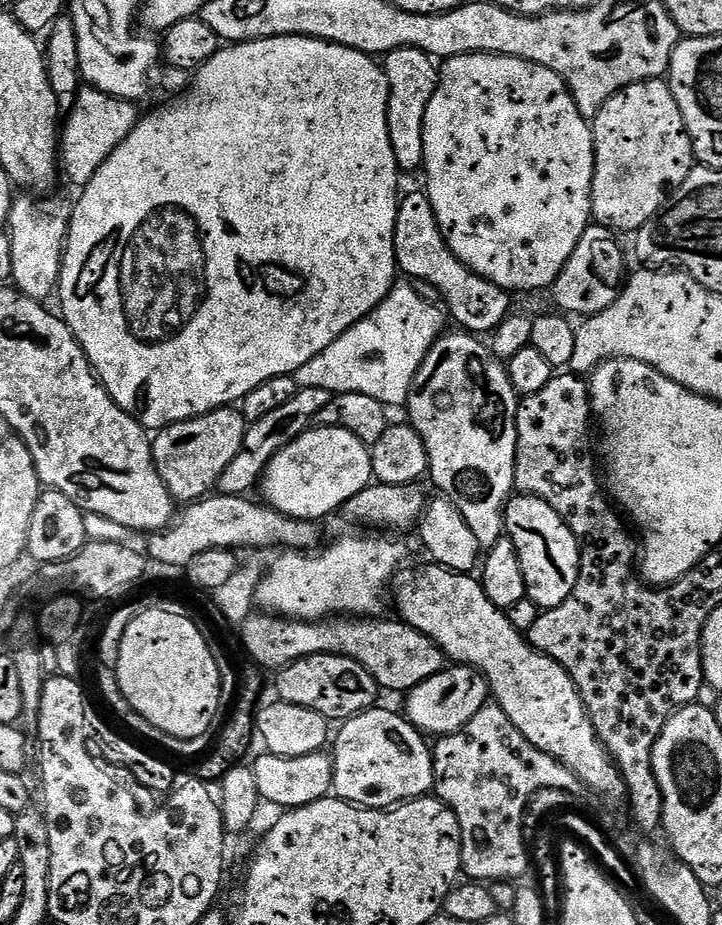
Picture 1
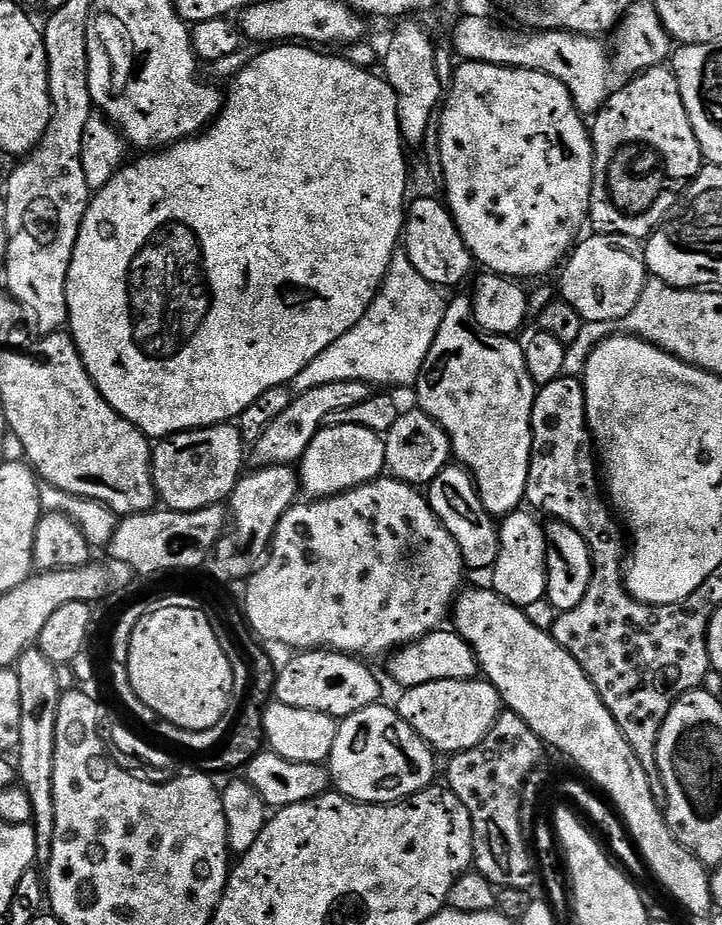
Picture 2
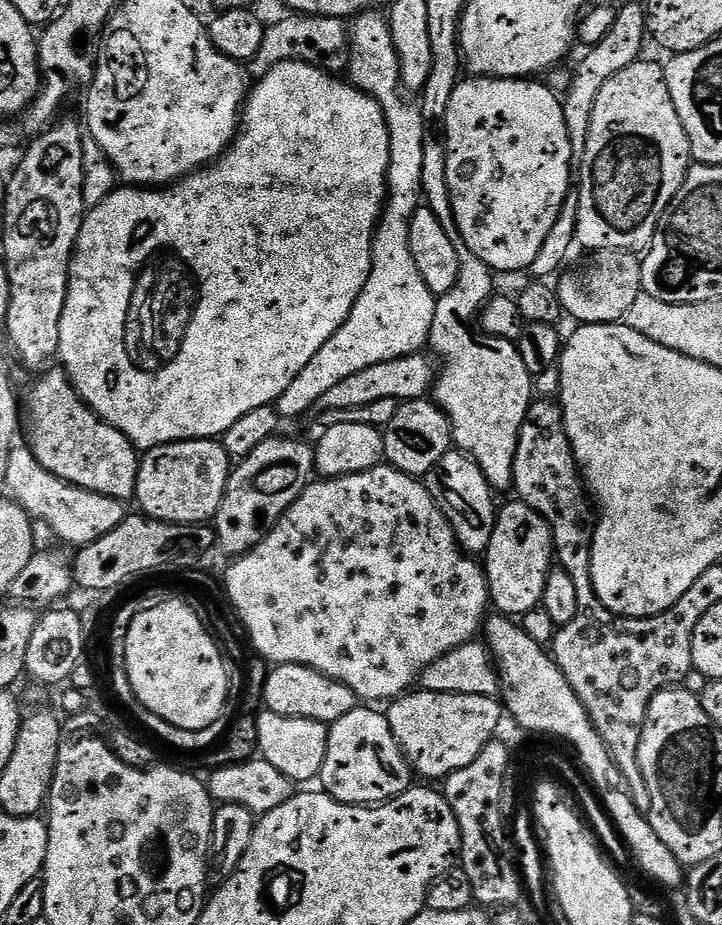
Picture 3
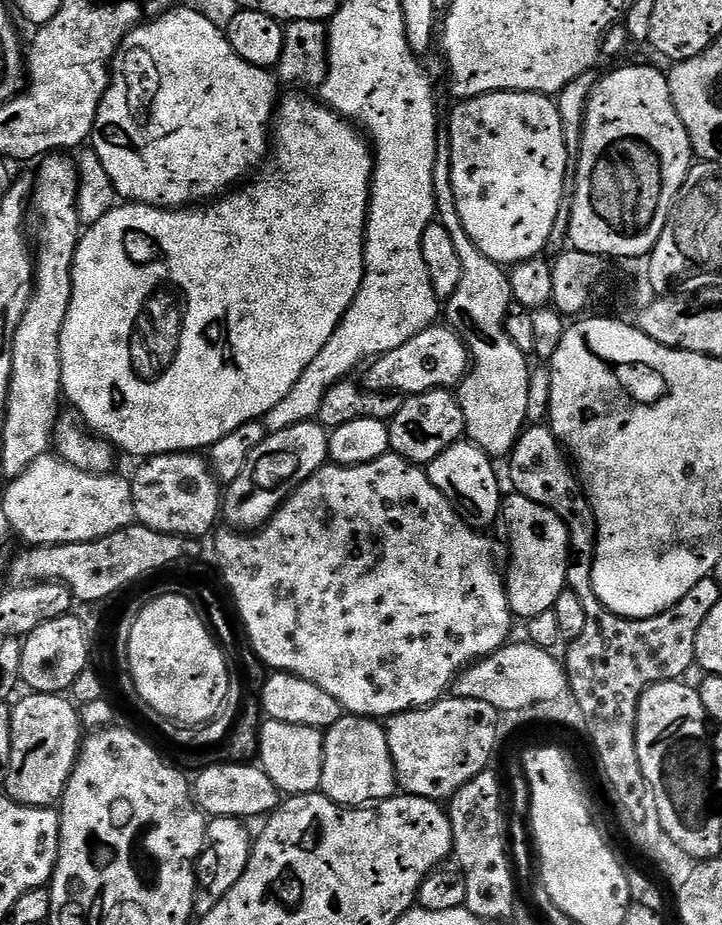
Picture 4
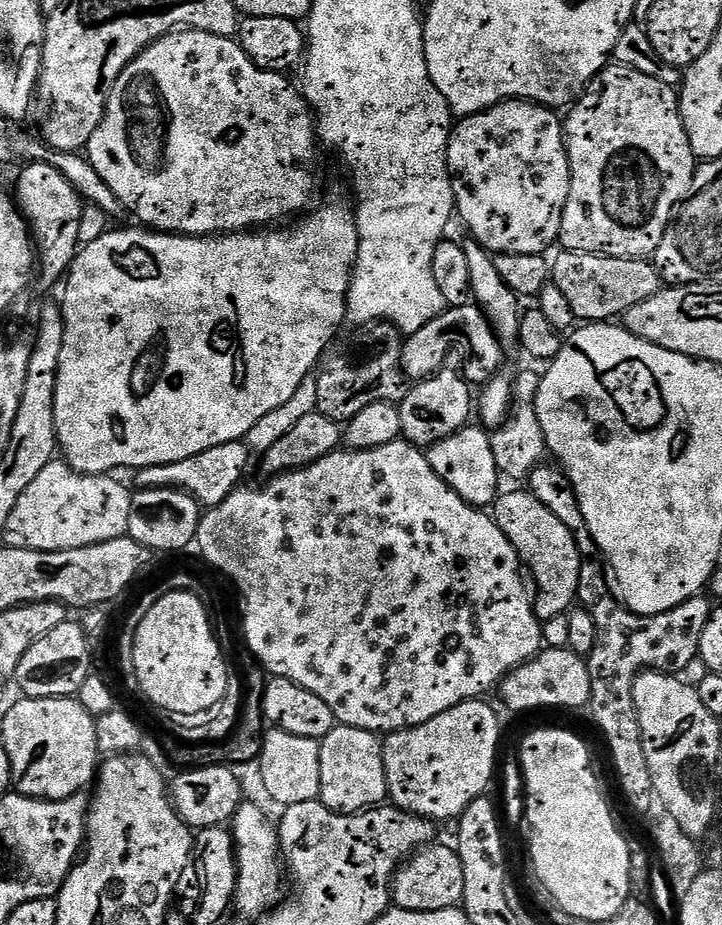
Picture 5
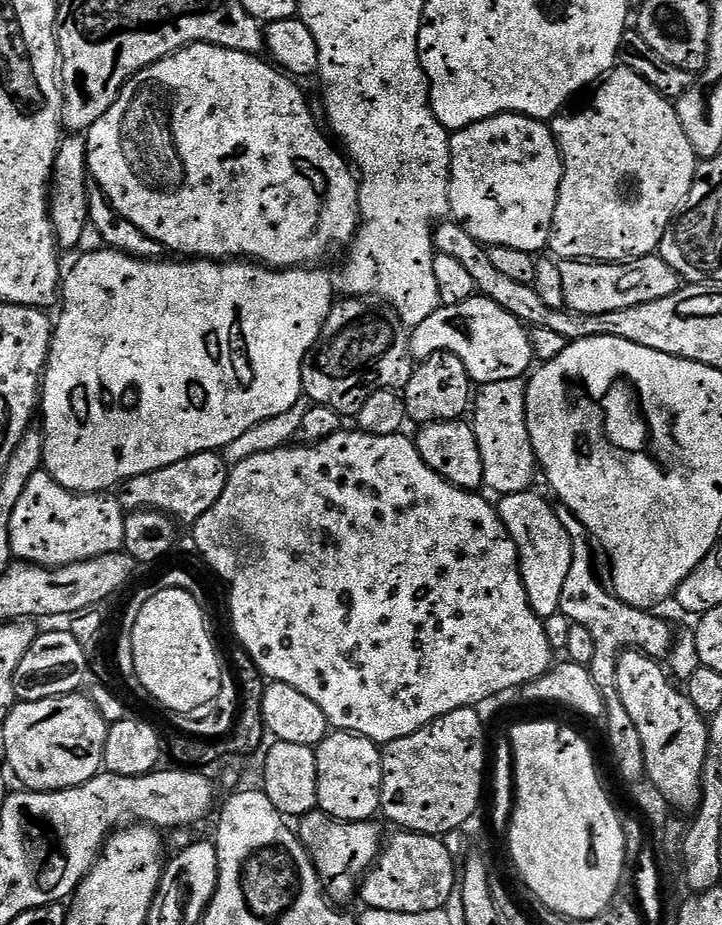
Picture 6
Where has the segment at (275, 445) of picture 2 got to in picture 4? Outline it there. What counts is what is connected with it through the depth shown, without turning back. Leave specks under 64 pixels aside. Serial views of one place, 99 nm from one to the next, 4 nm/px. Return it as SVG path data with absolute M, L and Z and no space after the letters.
M433 326L414 334L410 342L402 342L398 350L375 357L367 365L368 373L362 379L363 387L370 392L391 392L405 397L417 396L435 388L455 389L470 367L468 347L464 339L447 326Z

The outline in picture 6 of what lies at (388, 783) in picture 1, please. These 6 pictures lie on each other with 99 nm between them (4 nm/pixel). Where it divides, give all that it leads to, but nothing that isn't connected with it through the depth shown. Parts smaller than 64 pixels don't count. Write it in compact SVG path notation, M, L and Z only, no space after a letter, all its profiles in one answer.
M333 731L316 748L318 762L319 811L334 820L371 821L380 812L380 791L384 785L382 748L370 738L350 732Z

